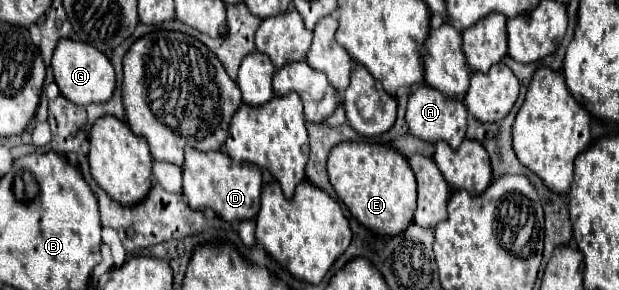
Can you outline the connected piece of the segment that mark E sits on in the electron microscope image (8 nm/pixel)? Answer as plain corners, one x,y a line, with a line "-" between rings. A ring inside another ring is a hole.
341,143
327,161
329,181
353,217
379,235
397,235
411,221
417,203
417,181
409,161
389,145

